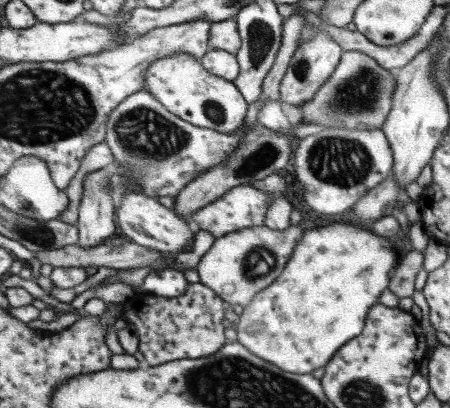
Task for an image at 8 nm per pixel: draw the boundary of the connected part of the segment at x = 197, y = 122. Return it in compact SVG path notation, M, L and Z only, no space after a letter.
M180 53L155 62L145 74L144 90L151 91L169 111L194 126L234 134L247 122L249 104L237 84L219 78L191 54Z

